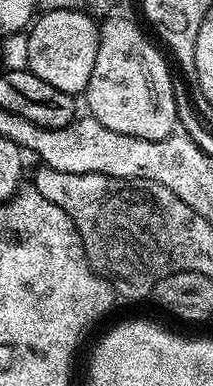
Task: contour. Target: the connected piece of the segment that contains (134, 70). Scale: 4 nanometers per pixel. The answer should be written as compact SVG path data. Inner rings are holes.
M104 17L99 27L97 64L93 64L93 76L89 76L85 91L90 117L105 124L109 132L121 132L141 140L170 138L177 130L175 94L171 91L167 66L159 55L160 47L139 31L137 23L115 17Z

